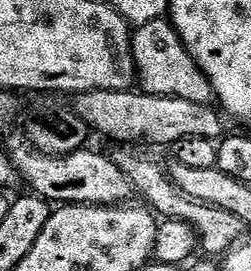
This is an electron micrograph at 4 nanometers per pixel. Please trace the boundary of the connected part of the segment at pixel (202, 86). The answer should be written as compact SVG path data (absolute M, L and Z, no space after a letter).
M162 18L136 25L131 35L133 60L137 64L139 84L144 91L150 92L152 96L174 96L202 102L214 99L213 86L207 74L203 74L187 46L183 44L183 38L175 30L172 20Z

